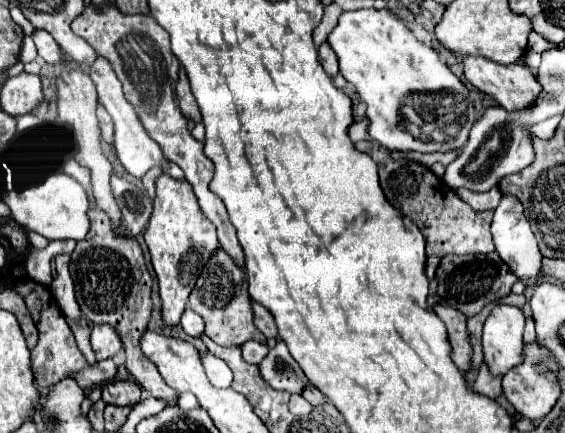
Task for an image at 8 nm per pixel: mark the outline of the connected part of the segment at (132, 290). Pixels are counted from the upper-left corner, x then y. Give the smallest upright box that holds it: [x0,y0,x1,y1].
[70,209,178,405]

